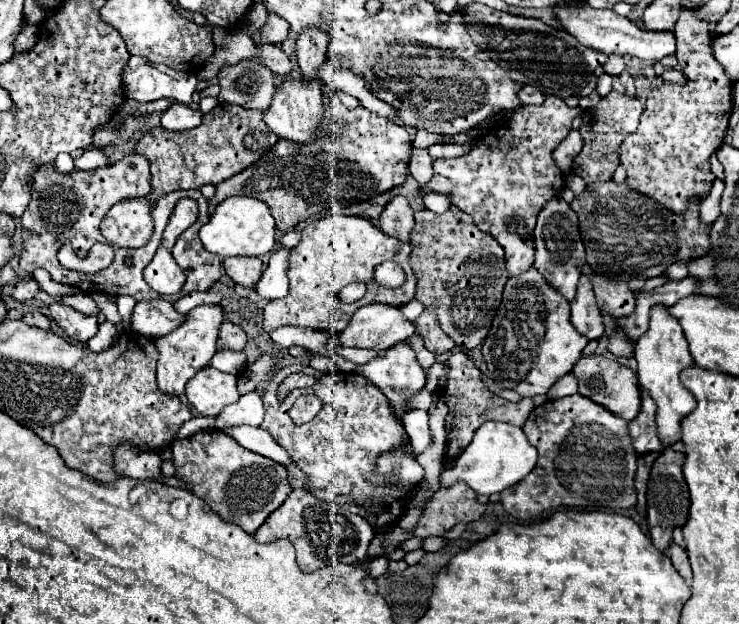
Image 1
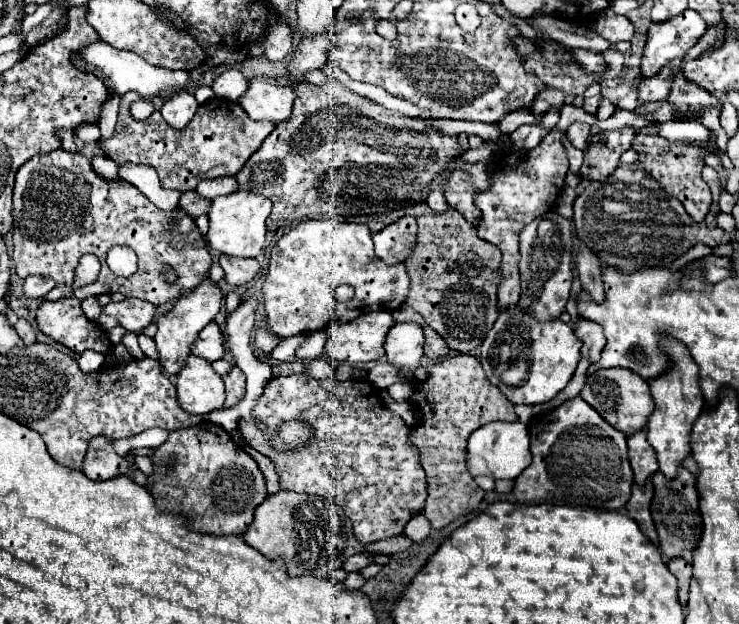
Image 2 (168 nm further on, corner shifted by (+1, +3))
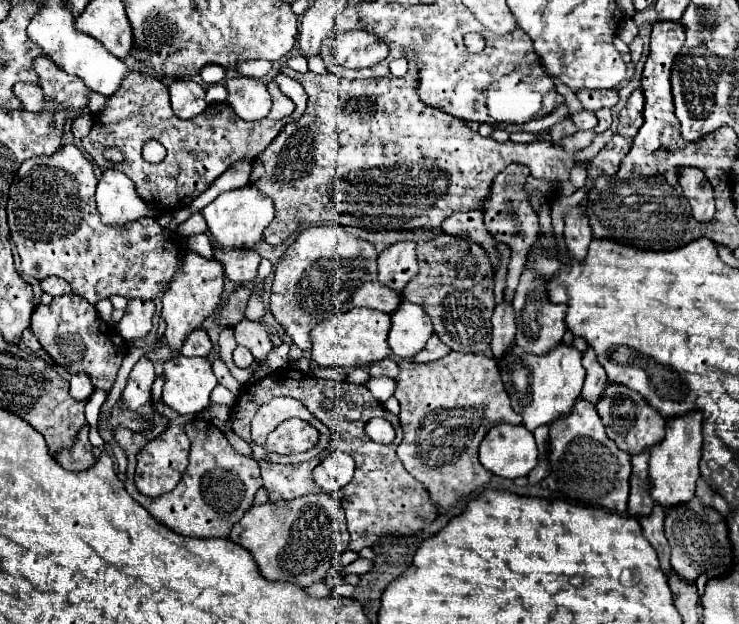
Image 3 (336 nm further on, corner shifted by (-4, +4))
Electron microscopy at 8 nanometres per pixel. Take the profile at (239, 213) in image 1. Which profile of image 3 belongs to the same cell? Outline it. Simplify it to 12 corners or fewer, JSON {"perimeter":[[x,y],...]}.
{"perimeter":[[252,184],[202,210],[216,244],[252,246],[274,204]]}

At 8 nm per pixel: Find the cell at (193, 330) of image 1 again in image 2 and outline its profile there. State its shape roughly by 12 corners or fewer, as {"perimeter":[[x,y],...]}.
{"perimeter":[[203,281],[157,321],[155,345],[169,375],[215,319],[221,289]]}

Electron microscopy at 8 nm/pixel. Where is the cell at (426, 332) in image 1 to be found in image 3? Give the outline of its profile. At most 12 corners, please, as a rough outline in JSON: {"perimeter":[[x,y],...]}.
{"perimeter":[[436,334],[414,356],[418,364],[444,358],[448,348]]}

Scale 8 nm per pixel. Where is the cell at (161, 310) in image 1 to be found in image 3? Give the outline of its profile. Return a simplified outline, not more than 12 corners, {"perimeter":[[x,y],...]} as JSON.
{"perimeter":[[128,300],[116,324],[128,342],[152,328],[154,302]]}

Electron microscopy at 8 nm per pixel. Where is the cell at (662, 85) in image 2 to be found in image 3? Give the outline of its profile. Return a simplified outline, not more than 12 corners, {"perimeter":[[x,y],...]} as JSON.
{"perimeter":[[638,88],[618,116],[618,134],[632,140],[642,126],[644,94]]}

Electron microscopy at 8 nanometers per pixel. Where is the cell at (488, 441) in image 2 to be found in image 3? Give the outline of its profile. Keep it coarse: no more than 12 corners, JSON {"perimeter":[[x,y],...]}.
{"perimeter":[[496,424],[480,462],[500,478],[526,476],[538,448],[524,426]]}

